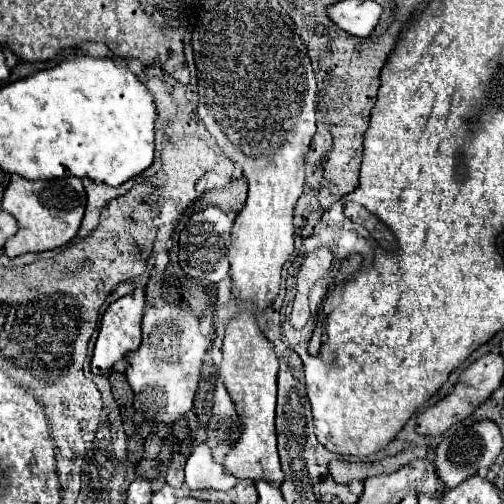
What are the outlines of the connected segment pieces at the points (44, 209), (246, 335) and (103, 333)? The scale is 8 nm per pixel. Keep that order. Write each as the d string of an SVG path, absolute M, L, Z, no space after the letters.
M15 177L5 189L1 201L1 207L9 211L19 223L17 233L5 243L5 255L17 257L29 251L35 253L65 245L77 235L85 213L85 203L87 195L79 177L61 177L47 181L27 181L23 177Z
M241 309L227 325L221 363L221 379L239 411L239 421L243 423L243 435L223 461L225 471L237 475L237 479L265 479L277 483L283 481L275 435L277 373L279 357L275 353L275 345L259 329L255 313Z
M135 287L133 293L119 297L117 301L113 301L107 307L107 311L103 313L103 319L101 319L101 327L99 327L99 335L97 335L97 343L95 343L95 353L93 353L93 361L91 361L93 373L109 371L125 353L135 351L139 347L143 309L145 309L145 289L143 287Z

